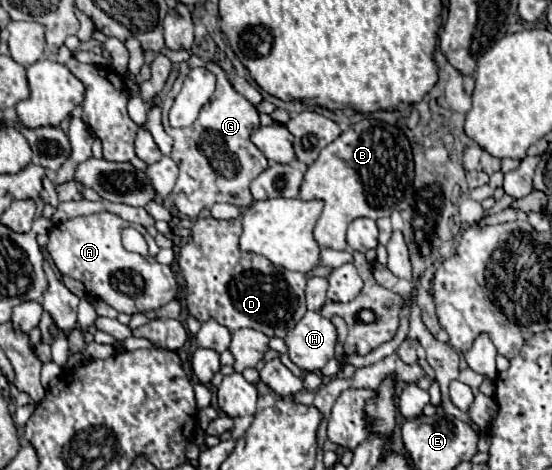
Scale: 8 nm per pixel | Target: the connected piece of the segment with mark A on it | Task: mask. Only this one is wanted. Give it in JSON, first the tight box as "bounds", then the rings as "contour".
{"bounds":[47,213,177,313],"contour":[[[93,213],[85,217],[73,217],[57,223],[49,233],[47,251],[55,261],[59,273],[71,275],[85,285],[85,291],[93,297],[103,299],[121,313],[145,313],[155,311],[175,299],[177,279],[171,267],[149,263],[139,253],[131,253],[121,245],[121,231],[129,227],[113,213]]]}

